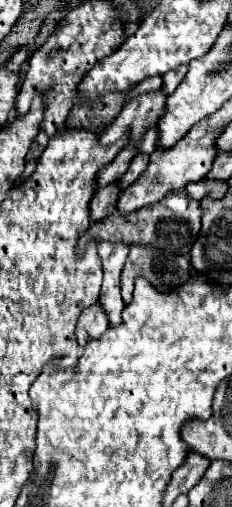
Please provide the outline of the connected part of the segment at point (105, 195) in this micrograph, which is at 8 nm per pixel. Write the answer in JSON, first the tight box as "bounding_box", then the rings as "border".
{"bounding_box":[89,185,119,221],"border":[[[109,185],[103,189],[97,189],[91,203],[89,203],[89,213],[93,221],[99,221],[107,215],[111,215],[115,211],[117,205],[117,197],[119,197],[119,189],[117,185]]]}

